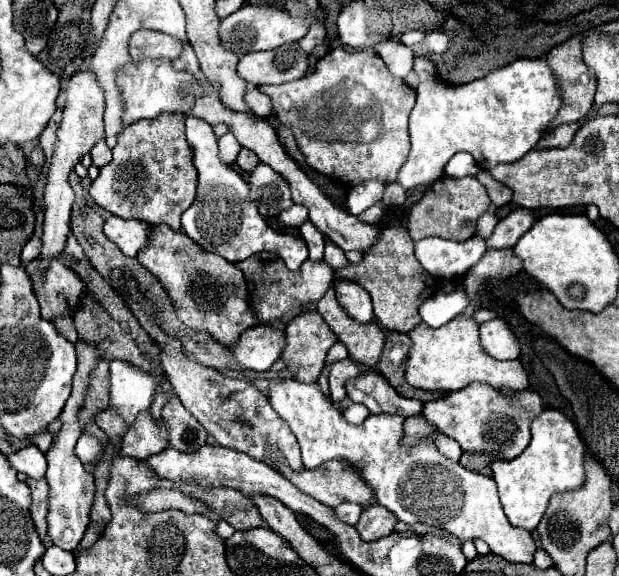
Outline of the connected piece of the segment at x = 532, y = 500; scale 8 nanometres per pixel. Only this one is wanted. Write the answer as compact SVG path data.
M543 410L531 424L531 442L529 446L521 452L511 462L495 462L493 464L493 480L497 482L499 488L499 498L505 510L505 516L509 522L517 528L525 528L527 532L533 532L549 504L549 498L555 492L565 492L565 490L577 490L585 482L585 470L583 470L583 454L585 454L585 442L579 438L575 426L557 410Z

